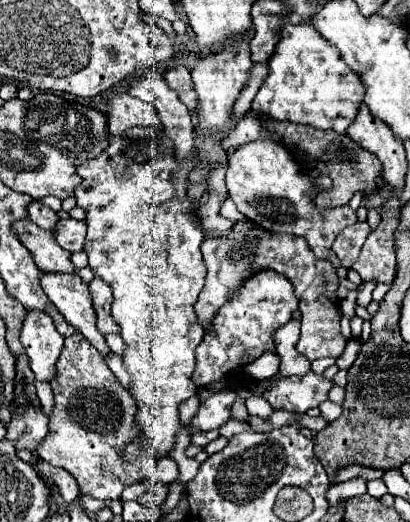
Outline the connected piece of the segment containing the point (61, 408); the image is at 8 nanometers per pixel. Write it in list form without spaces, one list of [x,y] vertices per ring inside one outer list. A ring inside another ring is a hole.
[[[83,334],[65,338],[57,368],[57,376],[51,380],[55,410],[49,420],[49,436],[39,448],[41,460],[71,472],[81,488],[81,494],[93,496],[97,500],[117,500],[121,498],[123,488],[135,482],[153,480],[157,460],[153,460],[149,452],[145,452],[145,456],[141,456],[133,468],[125,468],[125,462],[121,460],[121,448],[125,448],[129,436],[137,432],[137,404],[131,392],[119,384],[103,356],[83,338]]]

